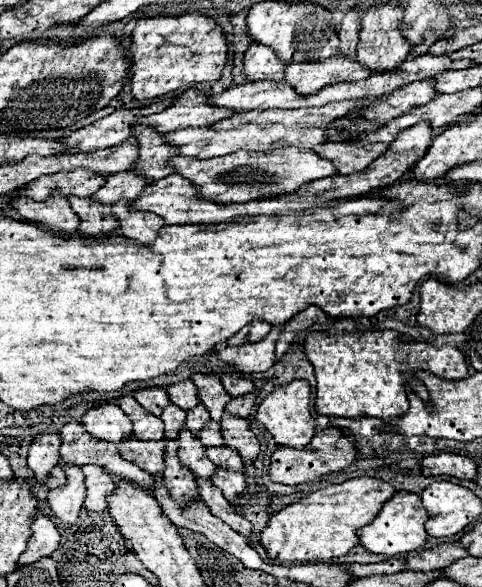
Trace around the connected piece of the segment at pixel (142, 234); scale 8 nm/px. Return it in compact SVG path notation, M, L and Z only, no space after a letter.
M128 200L112 204L112 212L120 220L122 234L144 246L152 244L152 240L156 240L160 228L164 226L164 220L160 220L160 216L154 216L152 212L132 210Z

